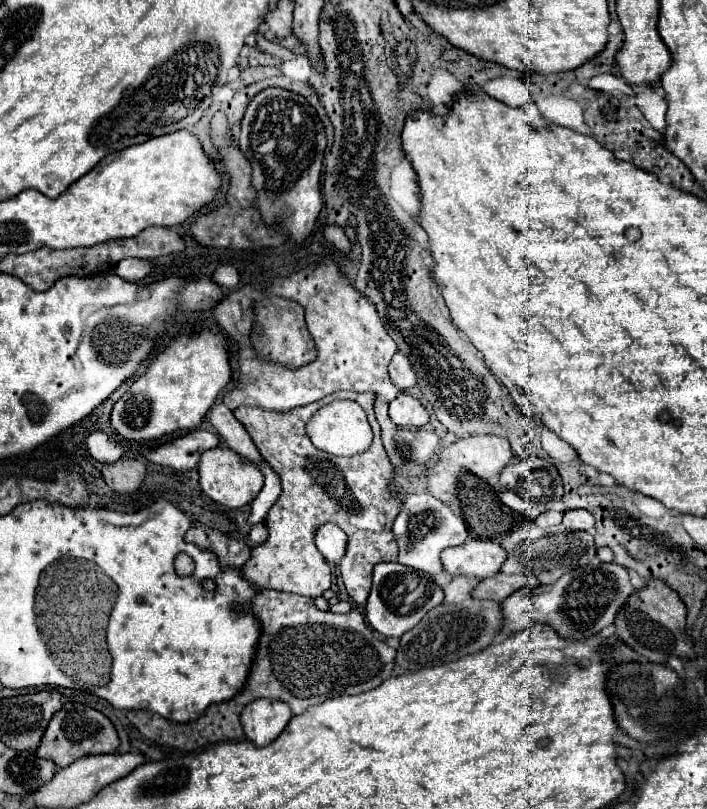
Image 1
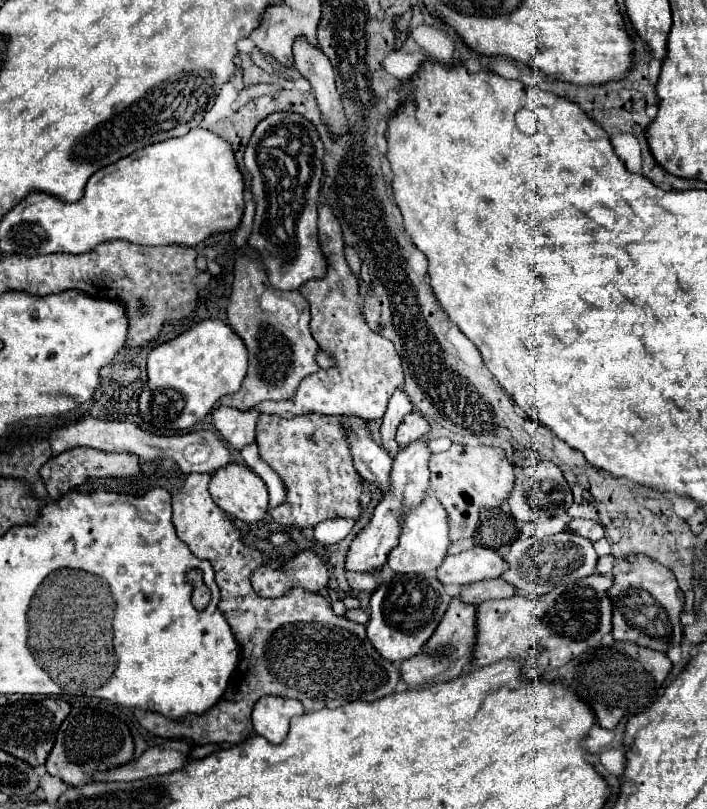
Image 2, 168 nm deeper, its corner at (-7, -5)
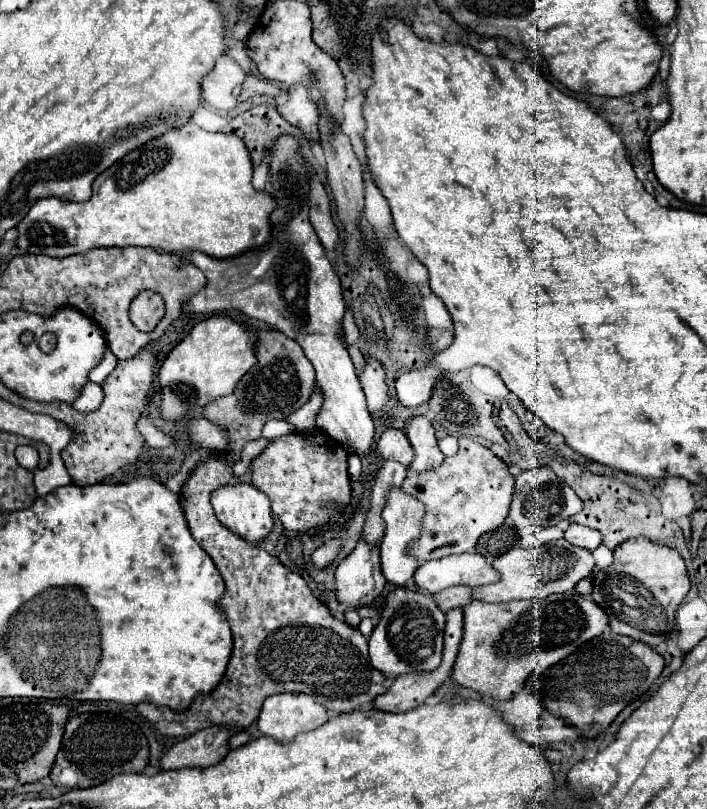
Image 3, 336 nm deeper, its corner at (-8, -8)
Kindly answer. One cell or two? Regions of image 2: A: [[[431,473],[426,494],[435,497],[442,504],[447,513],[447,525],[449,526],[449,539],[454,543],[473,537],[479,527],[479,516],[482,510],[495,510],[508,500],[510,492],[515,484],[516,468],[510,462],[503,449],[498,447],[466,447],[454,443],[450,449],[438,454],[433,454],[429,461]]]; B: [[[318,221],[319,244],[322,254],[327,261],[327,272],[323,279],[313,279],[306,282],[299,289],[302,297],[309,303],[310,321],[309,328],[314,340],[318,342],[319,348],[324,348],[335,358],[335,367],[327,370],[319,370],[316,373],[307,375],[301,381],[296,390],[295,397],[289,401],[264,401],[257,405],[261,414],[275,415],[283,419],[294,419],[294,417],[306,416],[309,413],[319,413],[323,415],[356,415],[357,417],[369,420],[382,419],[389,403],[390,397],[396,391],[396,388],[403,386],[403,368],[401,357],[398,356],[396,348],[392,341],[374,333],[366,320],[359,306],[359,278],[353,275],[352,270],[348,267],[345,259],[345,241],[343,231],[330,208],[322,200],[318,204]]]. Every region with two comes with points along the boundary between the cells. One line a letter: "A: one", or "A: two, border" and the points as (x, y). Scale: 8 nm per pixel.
A: one
B: one

